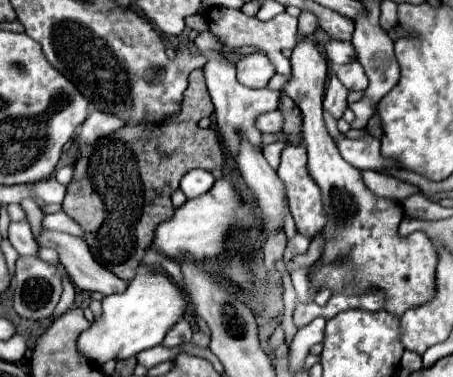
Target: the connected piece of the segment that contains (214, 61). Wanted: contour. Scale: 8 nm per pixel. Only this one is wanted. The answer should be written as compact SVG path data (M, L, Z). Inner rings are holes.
M184 45L190 53L202 53L208 57L208 63L204 65L204 77L206 77L206 85L208 85L208 93L212 97L214 103L214 119L216 119L216 131L220 133L222 145L228 149L228 153L236 159L238 151L240 151L240 143L238 141L248 141L254 147L262 147L262 135L260 129L256 127L256 119L264 113L270 113L274 109L278 109L280 103L280 95L282 91L276 89L250 89L244 87L236 81L236 67L222 61L222 53L218 51L198 51L194 45Z

